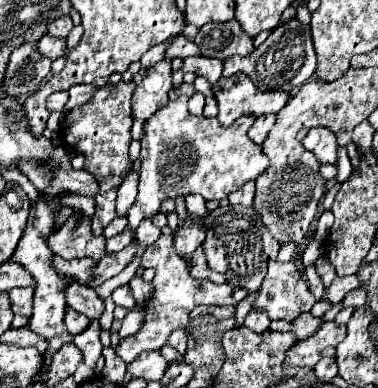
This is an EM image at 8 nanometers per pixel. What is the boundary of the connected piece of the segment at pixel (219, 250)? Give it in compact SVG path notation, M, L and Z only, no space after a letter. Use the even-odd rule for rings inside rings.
M218 207L204 217L190 215L190 221L206 227L206 239L202 243L206 263L212 271L226 275L226 283L234 283L234 287L246 287L248 293L256 291L266 275L266 265L276 259L280 245L262 225L258 211L252 207Z

